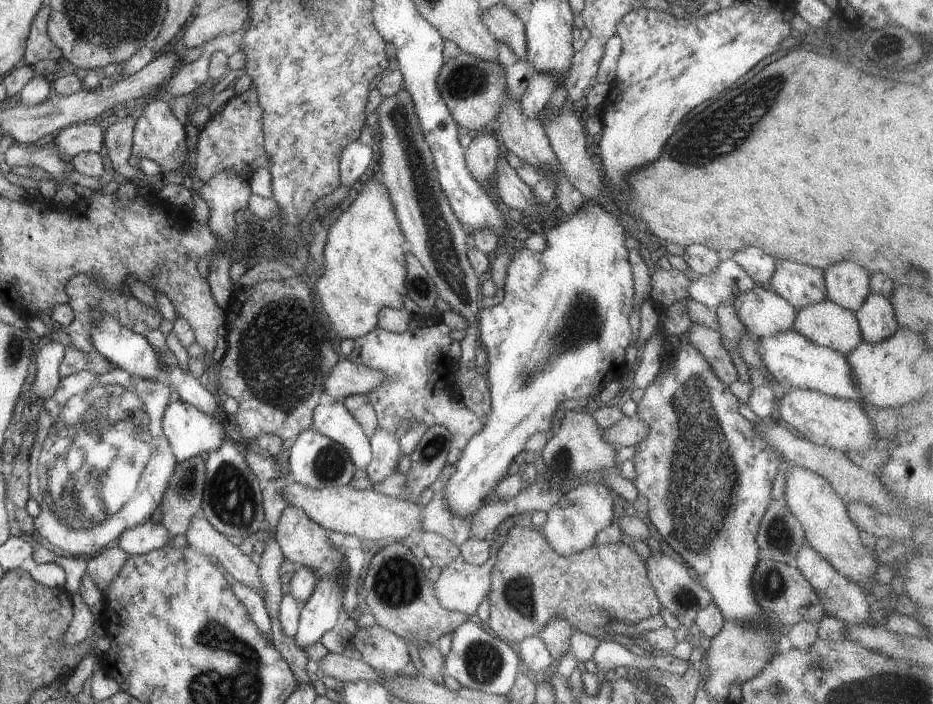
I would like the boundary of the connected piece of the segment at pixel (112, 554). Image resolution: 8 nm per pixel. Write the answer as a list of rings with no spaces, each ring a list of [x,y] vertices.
[[[116,546],[116,548],[107,547],[88,559],[87,574],[92,577],[103,596],[106,595],[114,576],[123,568],[124,562],[127,562],[128,556],[122,548]]]

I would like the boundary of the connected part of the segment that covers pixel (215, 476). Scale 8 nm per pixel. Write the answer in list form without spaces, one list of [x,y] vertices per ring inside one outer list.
[[[228,434],[218,450],[212,450],[205,461],[204,502],[202,516],[218,533],[235,541],[250,540],[257,530],[263,530],[264,512],[263,483],[252,473],[242,454],[243,446],[236,445]]]

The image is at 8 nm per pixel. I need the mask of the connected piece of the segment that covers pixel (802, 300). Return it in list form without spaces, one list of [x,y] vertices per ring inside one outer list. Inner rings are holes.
[[[780,259],[769,283],[794,309],[800,309],[827,299],[824,274],[820,268]]]

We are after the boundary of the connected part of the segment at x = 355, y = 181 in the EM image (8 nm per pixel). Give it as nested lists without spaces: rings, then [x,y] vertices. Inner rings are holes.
[[[358,140],[348,144],[340,154],[339,168],[340,186],[359,186],[359,179],[370,166],[374,158],[374,150],[370,146],[361,144]]]

